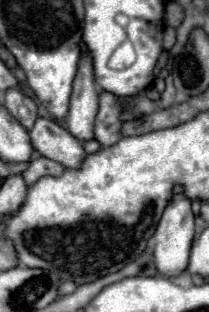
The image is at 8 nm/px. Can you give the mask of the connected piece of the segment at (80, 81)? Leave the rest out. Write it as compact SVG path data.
M82 54L78 62L78 74L74 80L72 98L70 98L70 112L66 118L68 132L72 132L72 136L76 136L82 142L92 140L96 114L98 114L98 86L94 80L92 56Z

